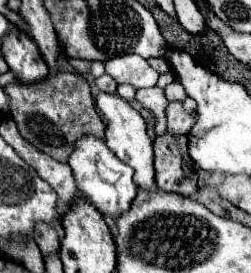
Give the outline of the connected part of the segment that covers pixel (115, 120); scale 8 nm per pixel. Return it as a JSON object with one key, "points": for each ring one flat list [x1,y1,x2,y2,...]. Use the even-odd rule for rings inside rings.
{"points":[[101,92,95,100,99,114,105,118,105,140,107,146,119,156,121,162,125,162,127,166,131,166,135,170,133,178,139,190,157,190,155,186,155,170,153,170,153,142,147,136,147,128,145,128,145,120,141,118,141,114,137,110,133,110,129,106,129,102,125,102,119,96,113,94,105,94]]}

